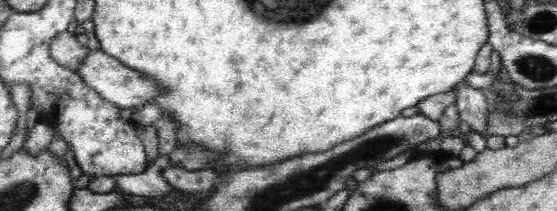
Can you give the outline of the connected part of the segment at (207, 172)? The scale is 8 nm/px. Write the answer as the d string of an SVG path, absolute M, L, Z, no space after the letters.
M168 167L161 172L161 176L169 182L174 189L193 193L204 192L212 187L216 182L217 174L220 170L217 168L206 168L197 171L189 171L182 167Z

